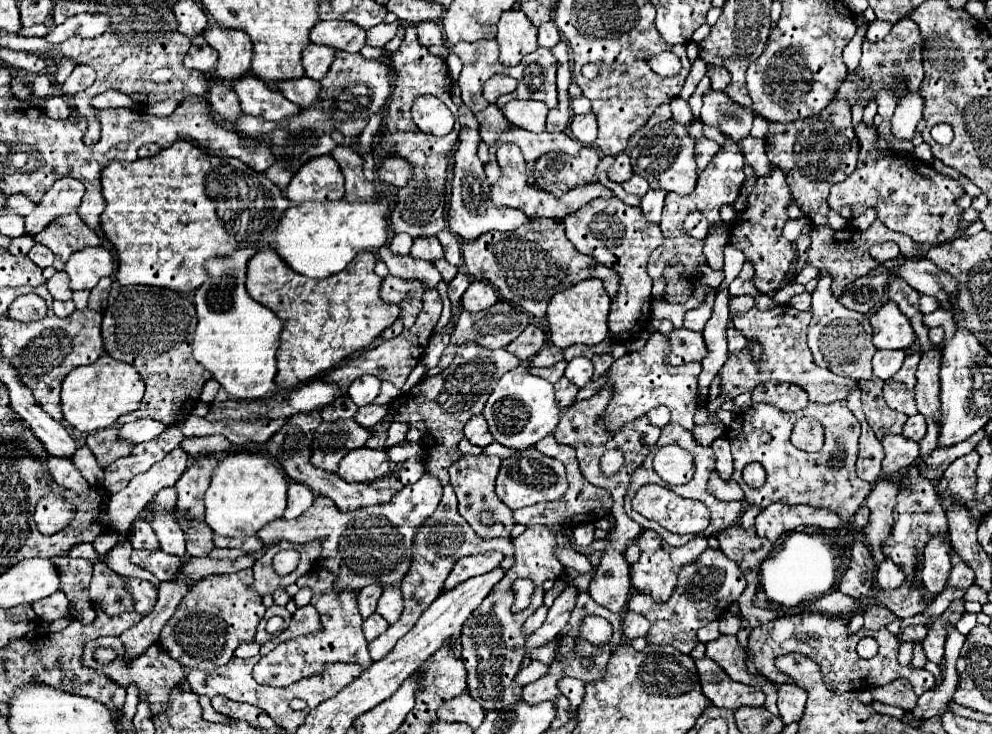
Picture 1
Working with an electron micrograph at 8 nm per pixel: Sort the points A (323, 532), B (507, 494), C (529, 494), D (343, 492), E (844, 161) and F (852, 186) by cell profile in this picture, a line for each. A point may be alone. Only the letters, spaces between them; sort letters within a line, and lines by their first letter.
A
B C
D
E
F

